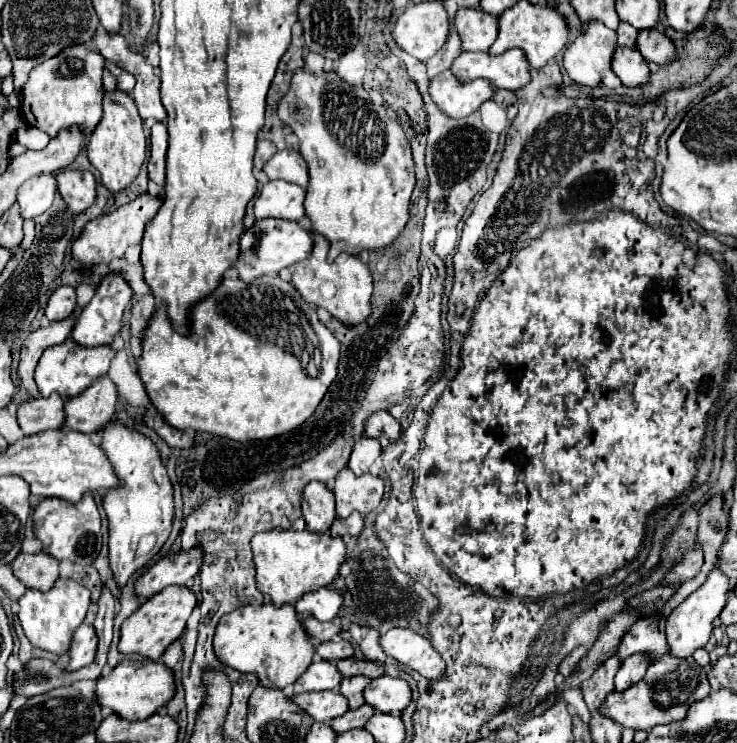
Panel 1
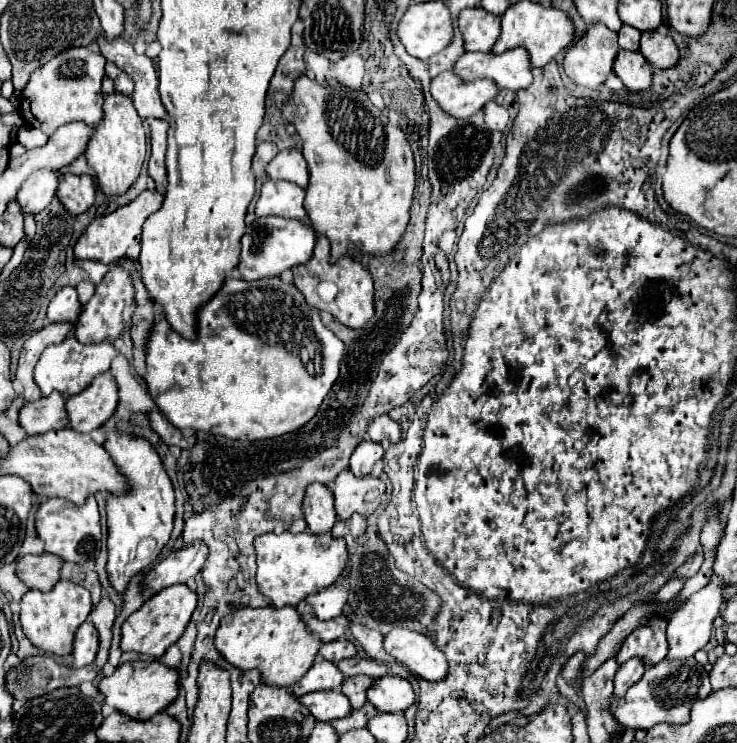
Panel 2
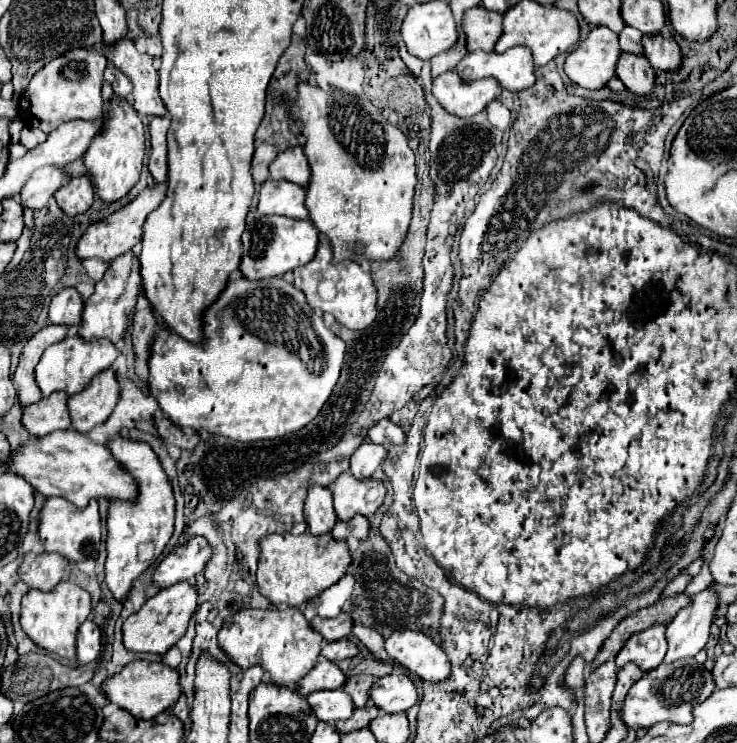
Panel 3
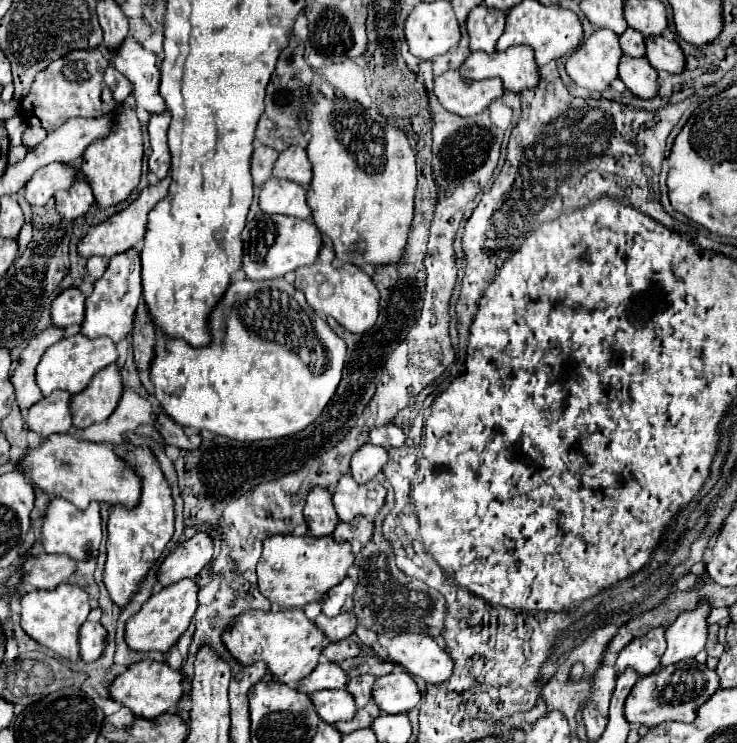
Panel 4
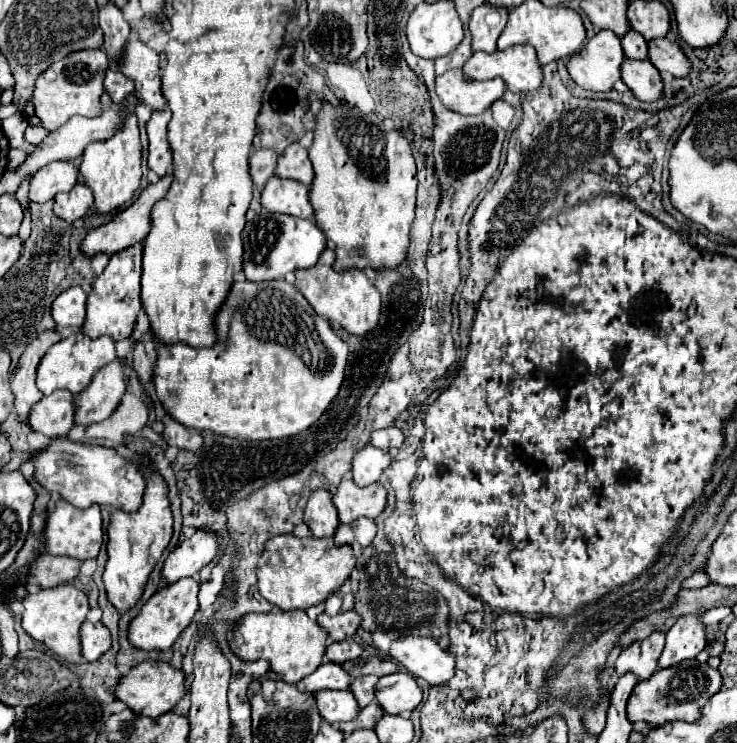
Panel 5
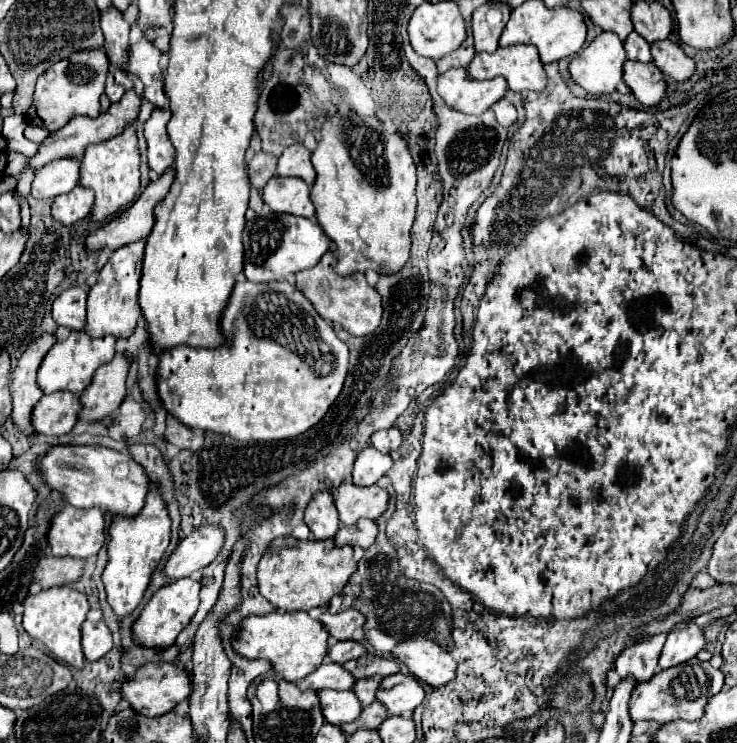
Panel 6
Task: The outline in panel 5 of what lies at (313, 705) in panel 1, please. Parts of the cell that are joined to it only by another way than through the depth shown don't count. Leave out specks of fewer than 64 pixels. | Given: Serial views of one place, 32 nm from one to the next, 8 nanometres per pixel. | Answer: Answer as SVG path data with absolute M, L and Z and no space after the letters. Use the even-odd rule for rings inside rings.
M320 690L314 694L314 698L318 704L320 716L330 724L352 720L360 710L350 690Z

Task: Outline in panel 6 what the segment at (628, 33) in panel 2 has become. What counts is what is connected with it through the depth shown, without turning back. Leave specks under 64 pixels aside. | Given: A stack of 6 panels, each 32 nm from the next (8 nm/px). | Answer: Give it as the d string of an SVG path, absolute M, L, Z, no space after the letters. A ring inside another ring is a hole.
M636 32L628 34L628 38L624 40L624 50L628 54L628 60L652 62L652 56L648 54L648 42L640 34L636 34Z

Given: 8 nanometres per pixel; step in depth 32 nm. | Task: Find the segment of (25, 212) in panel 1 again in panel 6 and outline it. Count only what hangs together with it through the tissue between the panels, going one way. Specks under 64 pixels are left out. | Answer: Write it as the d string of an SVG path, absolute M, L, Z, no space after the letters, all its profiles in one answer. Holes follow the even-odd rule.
M78 158L54 160L48 166L36 170L30 194L36 200L54 198L54 196L58 196L62 192L70 192L78 184L78 176L80 176Z

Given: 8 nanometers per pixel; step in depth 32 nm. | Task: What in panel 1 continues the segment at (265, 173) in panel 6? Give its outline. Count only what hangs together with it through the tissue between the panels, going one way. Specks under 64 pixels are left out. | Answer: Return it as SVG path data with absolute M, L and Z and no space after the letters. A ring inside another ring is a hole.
M258 140L254 154L254 168L260 170L268 162L268 158L272 158L272 154L276 154L276 146L270 140Z

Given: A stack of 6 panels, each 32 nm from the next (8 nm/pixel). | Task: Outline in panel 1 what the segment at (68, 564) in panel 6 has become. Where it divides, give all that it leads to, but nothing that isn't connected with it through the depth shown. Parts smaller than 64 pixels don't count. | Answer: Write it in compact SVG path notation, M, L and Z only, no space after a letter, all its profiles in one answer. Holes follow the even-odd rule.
M38 552L38 554L18 554L12 562L14 576L26 586L46 592L58 580L58 560Z

